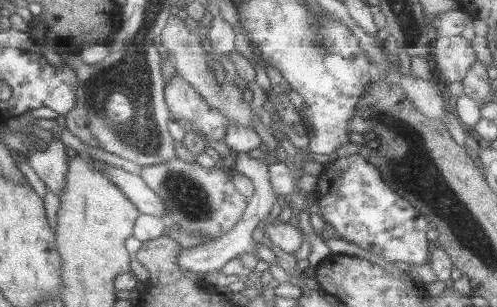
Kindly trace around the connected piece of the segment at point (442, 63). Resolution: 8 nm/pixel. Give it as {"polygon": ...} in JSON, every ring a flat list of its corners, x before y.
{"polygon":[[439,36,432,43,431,56,437,61,437,76,443,84,462,82,478,60,471,42,461,36]]}

